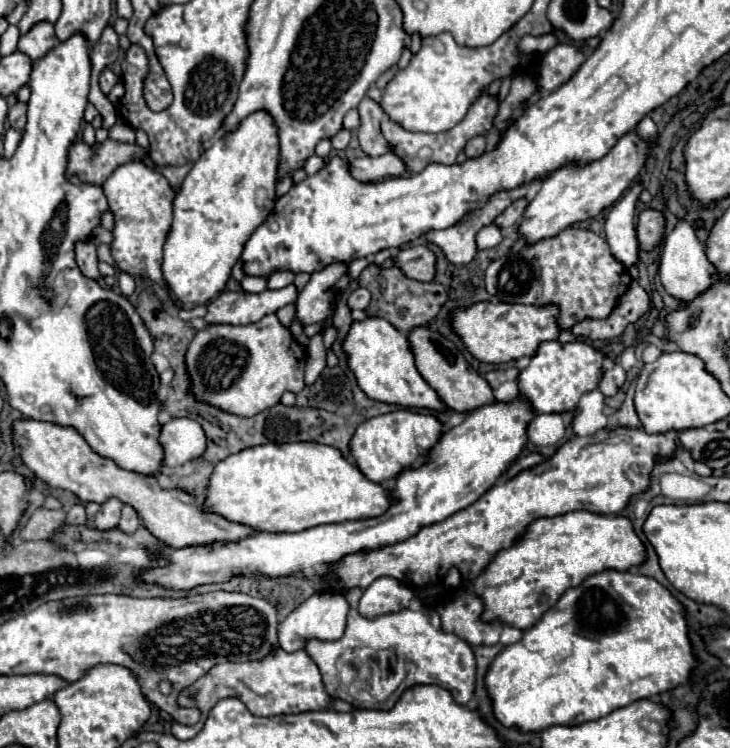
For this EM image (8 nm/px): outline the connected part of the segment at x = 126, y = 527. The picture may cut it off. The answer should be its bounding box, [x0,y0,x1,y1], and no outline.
[119,506,139,534]

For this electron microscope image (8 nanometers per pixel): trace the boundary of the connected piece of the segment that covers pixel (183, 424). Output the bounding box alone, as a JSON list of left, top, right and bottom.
[159,418,207,468]

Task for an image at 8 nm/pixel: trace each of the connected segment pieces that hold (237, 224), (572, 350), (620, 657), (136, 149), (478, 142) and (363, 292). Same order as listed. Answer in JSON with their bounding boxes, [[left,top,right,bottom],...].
[[163,110,279,304],[519,340,605,414],[485,570,699,732],[67,138,147,186],[465,136,485,158],[347,288,371,310]]

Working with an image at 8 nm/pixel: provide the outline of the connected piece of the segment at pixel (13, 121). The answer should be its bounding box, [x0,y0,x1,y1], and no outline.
[7,102,25,132]

